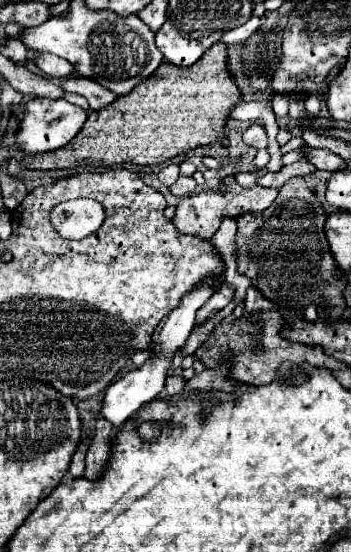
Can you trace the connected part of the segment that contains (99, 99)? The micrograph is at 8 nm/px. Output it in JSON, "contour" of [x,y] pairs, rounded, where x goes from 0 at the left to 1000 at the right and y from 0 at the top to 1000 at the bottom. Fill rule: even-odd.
{"contour":[[[208,136],[197,143],[185,143],[174,150],[174,158],[191,165],[191,168],[219,168],[219,172],[236,172],[259,197],[276,201],[288,194],[305,194],[311,187],[322,187],[333,179],[333,172],[322,172],[311,161],[288,158],[282,150],[271,150],[265,143],[242,143],[242,139],[225,139],[225,136]]]}

